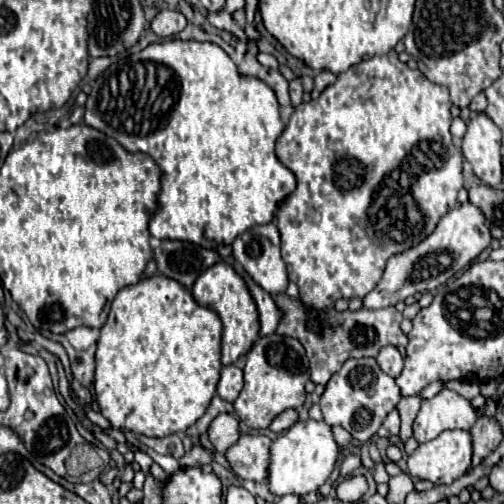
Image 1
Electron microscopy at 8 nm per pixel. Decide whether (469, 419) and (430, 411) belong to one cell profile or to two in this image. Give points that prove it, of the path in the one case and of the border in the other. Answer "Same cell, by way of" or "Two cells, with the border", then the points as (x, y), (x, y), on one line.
Same cell, by way of (450, 411)

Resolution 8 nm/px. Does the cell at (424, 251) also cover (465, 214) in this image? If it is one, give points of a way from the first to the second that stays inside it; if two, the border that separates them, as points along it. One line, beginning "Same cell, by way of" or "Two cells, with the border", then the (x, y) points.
Same cell, by way of (441, 245), (450, 223)

